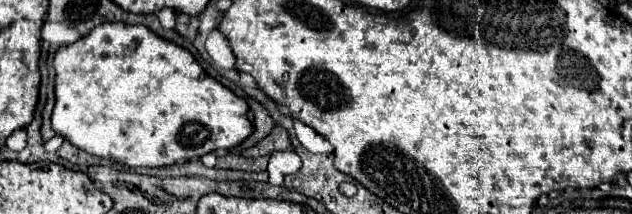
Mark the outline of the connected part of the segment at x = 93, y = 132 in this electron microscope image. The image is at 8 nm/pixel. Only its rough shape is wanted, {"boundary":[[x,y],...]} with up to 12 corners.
{"boundary":[[146,26],[62,46],[52,128],[162,168],[236,148],[244,98]]}

